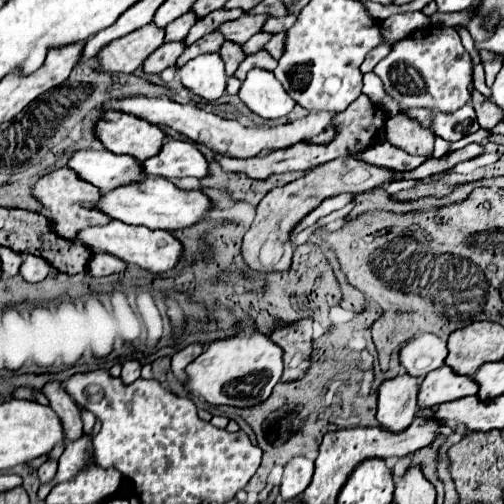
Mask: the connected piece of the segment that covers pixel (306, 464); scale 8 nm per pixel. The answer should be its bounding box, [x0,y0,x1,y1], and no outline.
[281,457,313,501]

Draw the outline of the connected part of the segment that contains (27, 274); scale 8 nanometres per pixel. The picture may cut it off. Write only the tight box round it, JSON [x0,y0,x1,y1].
[19,255,51,283]

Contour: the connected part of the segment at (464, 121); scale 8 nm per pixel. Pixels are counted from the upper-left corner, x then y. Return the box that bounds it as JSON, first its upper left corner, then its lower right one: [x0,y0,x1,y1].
[433,105,477,141]

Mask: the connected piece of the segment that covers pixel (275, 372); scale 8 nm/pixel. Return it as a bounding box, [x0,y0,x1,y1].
[181,317,281,407]

